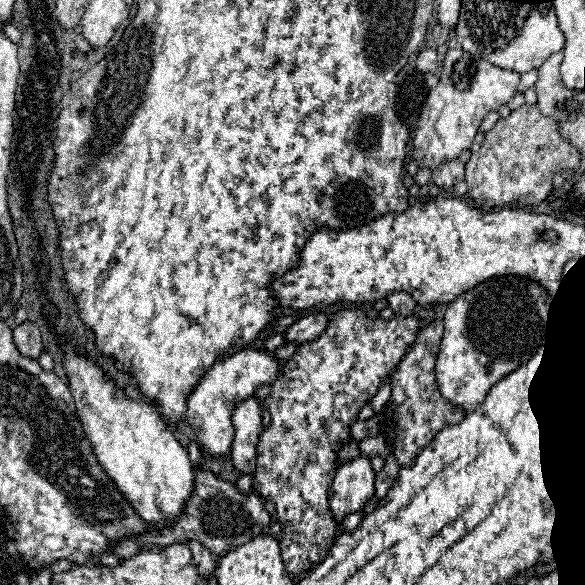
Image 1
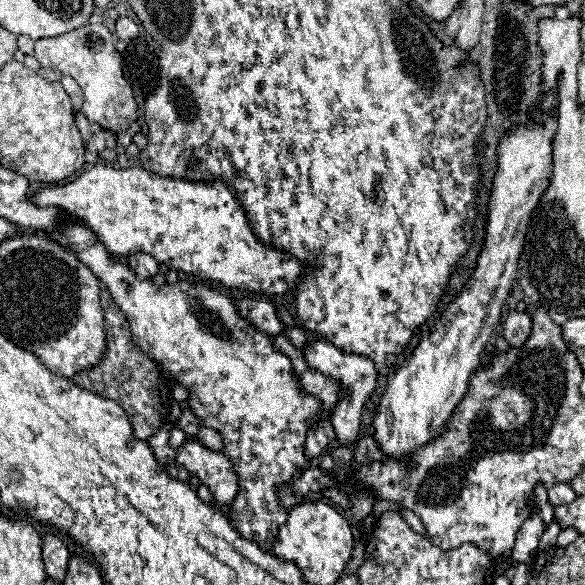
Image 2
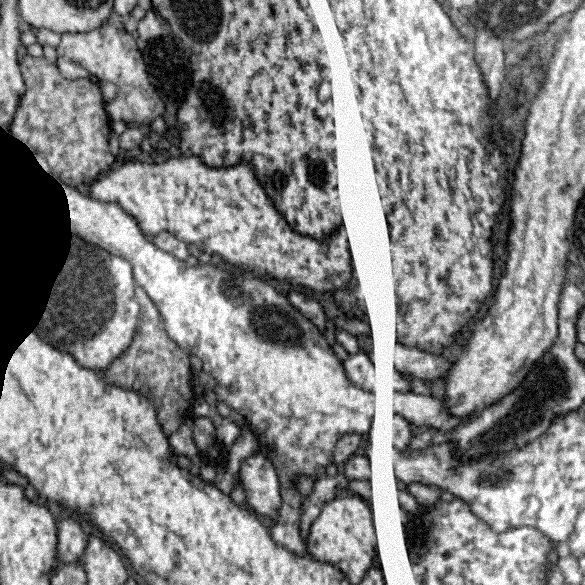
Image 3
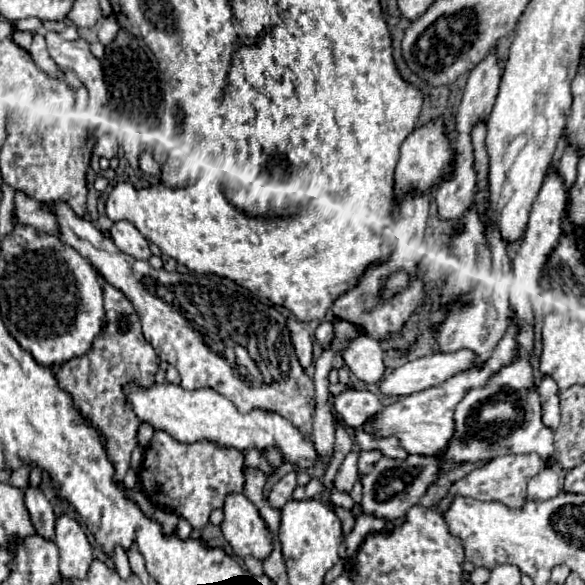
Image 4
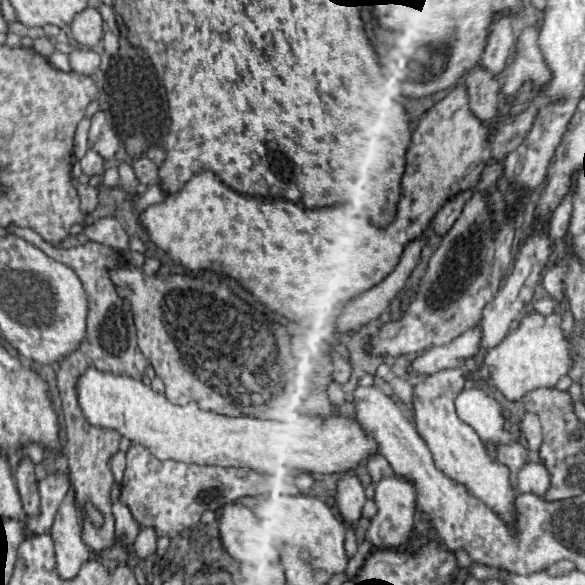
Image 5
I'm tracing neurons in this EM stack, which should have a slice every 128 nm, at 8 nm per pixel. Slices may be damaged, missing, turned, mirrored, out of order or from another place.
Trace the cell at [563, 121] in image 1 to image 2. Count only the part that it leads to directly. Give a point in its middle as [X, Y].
[7, 44]

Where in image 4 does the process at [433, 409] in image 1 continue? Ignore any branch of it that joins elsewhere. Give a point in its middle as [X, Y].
[96, 380]

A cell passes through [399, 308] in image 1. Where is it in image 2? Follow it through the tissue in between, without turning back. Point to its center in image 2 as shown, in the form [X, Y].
[142, 265]

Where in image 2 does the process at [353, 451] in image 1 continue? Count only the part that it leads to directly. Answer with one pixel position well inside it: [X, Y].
[209, 437]

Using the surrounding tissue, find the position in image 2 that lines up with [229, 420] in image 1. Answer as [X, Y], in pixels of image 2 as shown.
[327, 390]

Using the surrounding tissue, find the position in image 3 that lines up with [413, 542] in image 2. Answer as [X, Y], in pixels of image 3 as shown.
[468, 525]

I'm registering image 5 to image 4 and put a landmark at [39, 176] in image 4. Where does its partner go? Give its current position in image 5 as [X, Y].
[19, 187]

